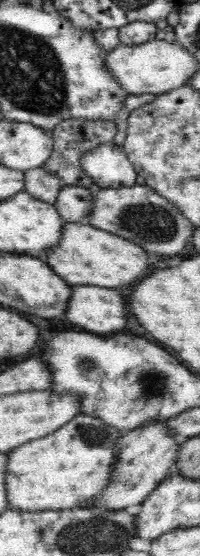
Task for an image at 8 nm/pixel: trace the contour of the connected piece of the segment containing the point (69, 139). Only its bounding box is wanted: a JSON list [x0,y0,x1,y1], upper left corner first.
[44,118,118,189]

